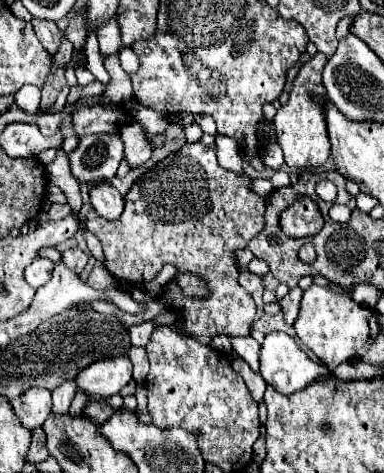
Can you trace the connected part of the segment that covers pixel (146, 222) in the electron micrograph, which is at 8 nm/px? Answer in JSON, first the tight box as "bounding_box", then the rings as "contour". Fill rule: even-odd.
{"bounding_box":[85,143,265,345],"contour":[[[187,143],[177,153],[171,153],[149,173],[135,181],[129,193],[125,195],[125,211],[119,219],[107,221],[91,209],[85,217],[87,229],[101,241],[107,271],[117,279],[125,281],[133,287],[143,289],[145,283],[153,281],[165,263],[173,263],[177,273],[191,273],[205,281],[209,295],[205,299],[187,297],[181,293],[179,285],[161,285],[159,299],[169,309],[183,317],[183,325],[191,339],[201,345],[209,345],[213,335],[225,333],[229,337],[245,337],[251,333],[251,323],[255,319],[255,301],[253,297],[239,285],[239,269],[237,269],[237,249],[245,249],[247,243],[265,227],[265,199],[251,191],[251,177],[247,173],[225,171],[217,165],[215,147],[205,147],[201,143]]]}

